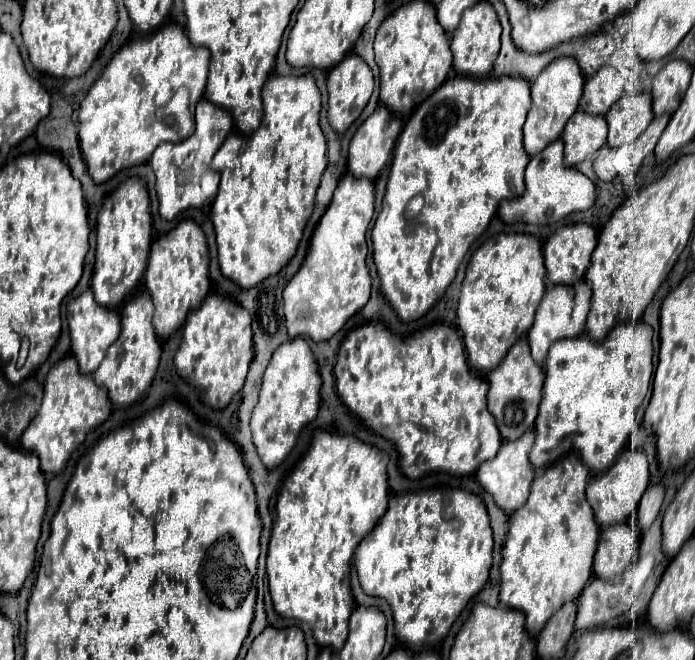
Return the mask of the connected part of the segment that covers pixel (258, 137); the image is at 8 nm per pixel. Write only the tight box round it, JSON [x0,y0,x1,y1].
[212,74,328,288]

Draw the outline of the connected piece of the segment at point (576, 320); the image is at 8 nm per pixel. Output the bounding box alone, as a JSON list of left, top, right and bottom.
[528,282,590,366]

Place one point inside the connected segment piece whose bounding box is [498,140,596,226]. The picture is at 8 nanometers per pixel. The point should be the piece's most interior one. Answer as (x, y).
(553, 191)

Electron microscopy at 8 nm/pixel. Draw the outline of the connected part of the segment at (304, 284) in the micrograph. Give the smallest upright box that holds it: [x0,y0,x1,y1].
[284,174,374,342]

